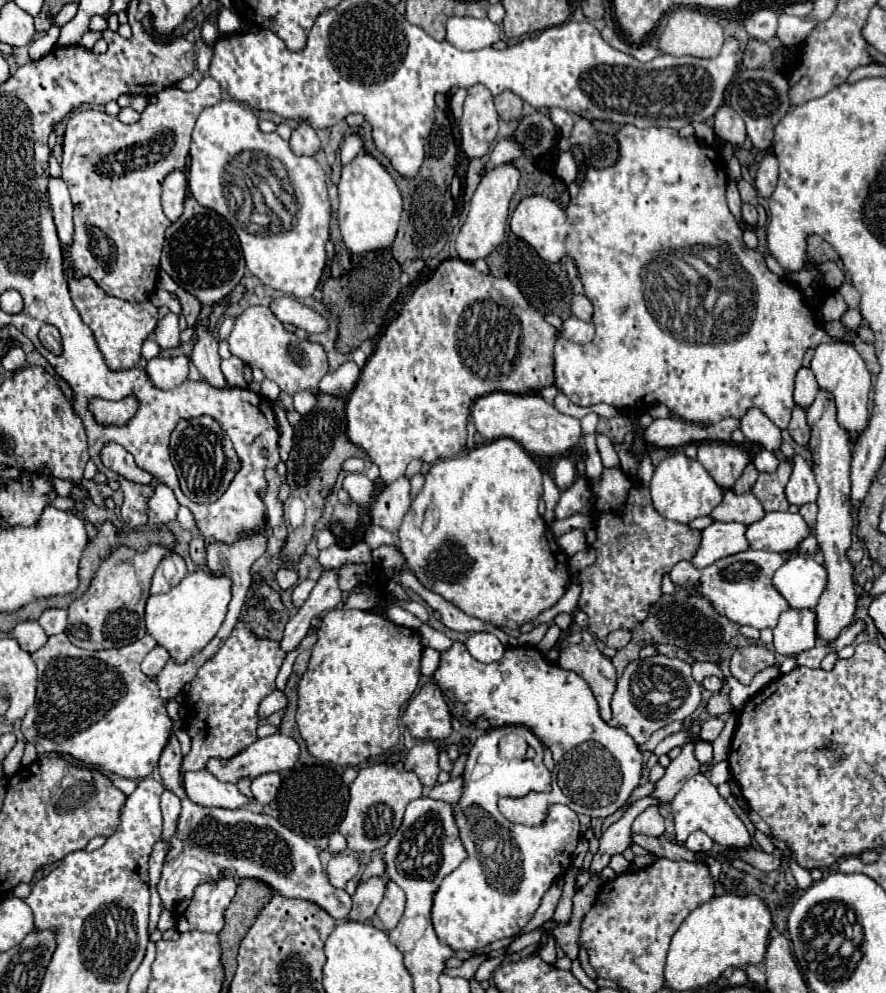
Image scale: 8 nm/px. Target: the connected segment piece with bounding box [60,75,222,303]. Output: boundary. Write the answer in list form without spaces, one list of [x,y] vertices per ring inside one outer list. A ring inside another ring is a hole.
[[[206,75],[200,85],[186,93],[186,91],[180,91],[178,87],[168,87],[164,91],[158,93],[158,103],[156,105],[148,105],[144,109],[144,113],[140,115],[140,121],[138,123],[132,123],[132,125],[124,125],[118,121],[118,117],[112,117],[104,111],[98,111],[98,109],[90,109],[90,111],[78,111],[74,113],[68,123],[66,123],[66,133],[64,133],[64,159],[62,159],[62,181],[68,185],[68,191],[72,195],[72,203],[74,203],[74,243],[72,243],[72,249],[70,249],[70,265],[72,269],[76,269],[76,277],[80,277],[80,273],[84,275],[90,275],[108,295],[114,295],[114,297],[120,297],[120,299],[126,299],[126,301],[148,301],[154,287],[156,287],[156,279],[158,279],[158,269],[160,269],[160,251],[162,251],[162,243],[164,243],[164,231],[170,227],[170,219],[164,215],[162,211],[162,205],[160,205],[160,185],[164,181],[164,177],[172,171],[172,169],[184,169],[186,167],[186,157],[188,157],[188,149],[190,149],[190,133],[194,129],[194,123],[198,119],[198,115],[210,107],[210,105],[216,105],[220,101],[220,85],[218,81],[214,81],[210,75]]]

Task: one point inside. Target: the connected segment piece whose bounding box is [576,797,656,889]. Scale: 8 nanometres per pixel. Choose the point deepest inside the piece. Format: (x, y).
(617, 838)

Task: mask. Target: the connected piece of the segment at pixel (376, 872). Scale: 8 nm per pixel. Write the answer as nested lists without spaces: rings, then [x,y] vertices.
[[[374,855],[372,861],[366,865],[366,869],[364,869],[364,873],[362,873],[358,883],[364,883],[370,877],[384,877],[384,873],[386,873],[386,863],[384,863],[382,855]]]

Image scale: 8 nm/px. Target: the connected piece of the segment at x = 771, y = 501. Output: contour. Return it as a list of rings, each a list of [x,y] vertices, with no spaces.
[[[782,461],[774,473],[758,475],[752,487],[752,495],[762,503],[764,511],[788,511],[788,501],[784,497],[784,485],[790,477],[790,471],[792,471],[792,465]]]

